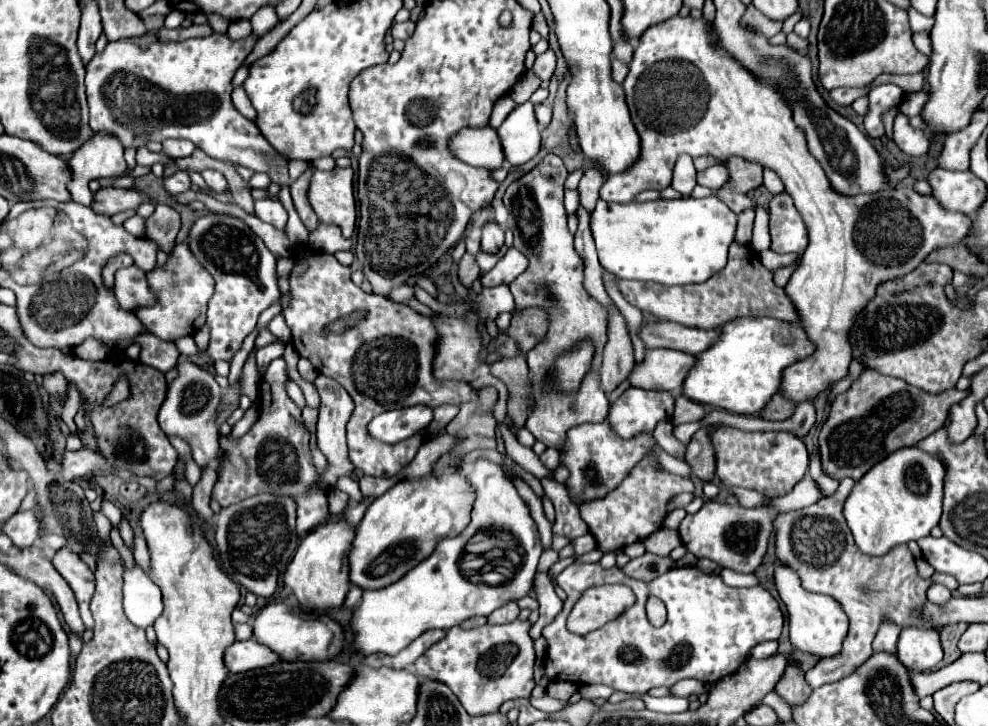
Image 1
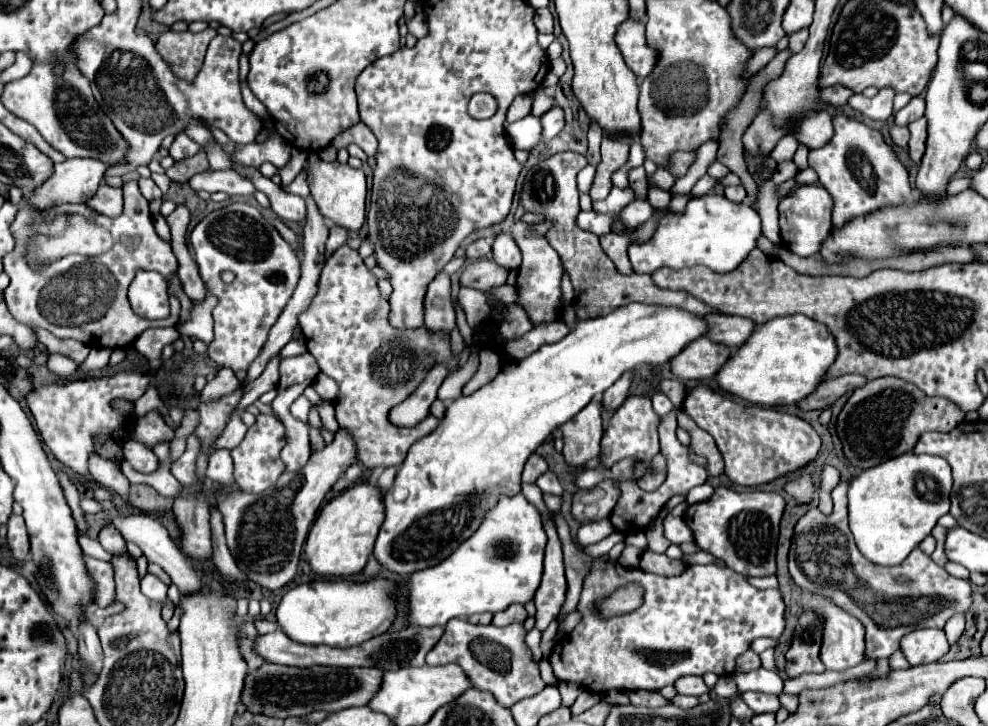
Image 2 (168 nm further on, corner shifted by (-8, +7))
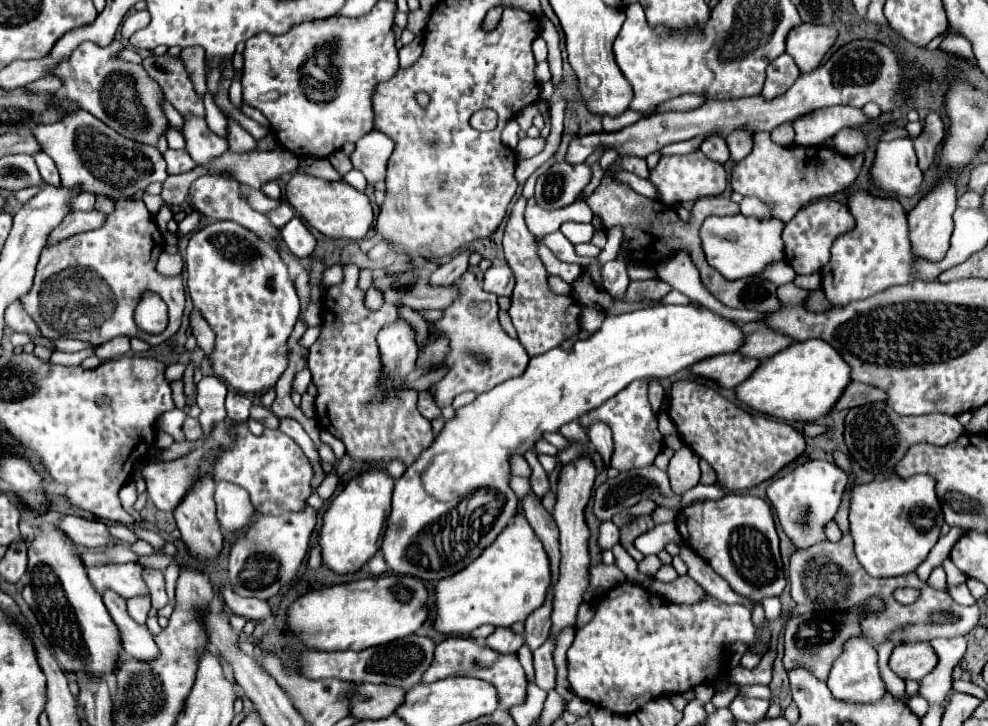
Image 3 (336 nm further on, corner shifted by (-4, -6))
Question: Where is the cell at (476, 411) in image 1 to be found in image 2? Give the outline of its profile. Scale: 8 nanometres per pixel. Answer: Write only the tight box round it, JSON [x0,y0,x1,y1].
[463,348,501,394]

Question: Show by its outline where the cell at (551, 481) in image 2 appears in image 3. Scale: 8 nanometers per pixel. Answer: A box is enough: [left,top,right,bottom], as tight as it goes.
[525,451,551,497]

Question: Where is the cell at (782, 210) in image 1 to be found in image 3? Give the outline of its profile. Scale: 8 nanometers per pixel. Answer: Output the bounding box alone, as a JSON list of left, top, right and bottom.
[783,199,853,275]

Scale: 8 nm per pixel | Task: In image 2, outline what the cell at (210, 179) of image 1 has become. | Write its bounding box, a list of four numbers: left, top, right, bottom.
[205,144,231,170]

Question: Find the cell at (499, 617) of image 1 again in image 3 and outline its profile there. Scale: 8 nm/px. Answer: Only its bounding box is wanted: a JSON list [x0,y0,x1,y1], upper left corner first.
[487,627,523,653]

